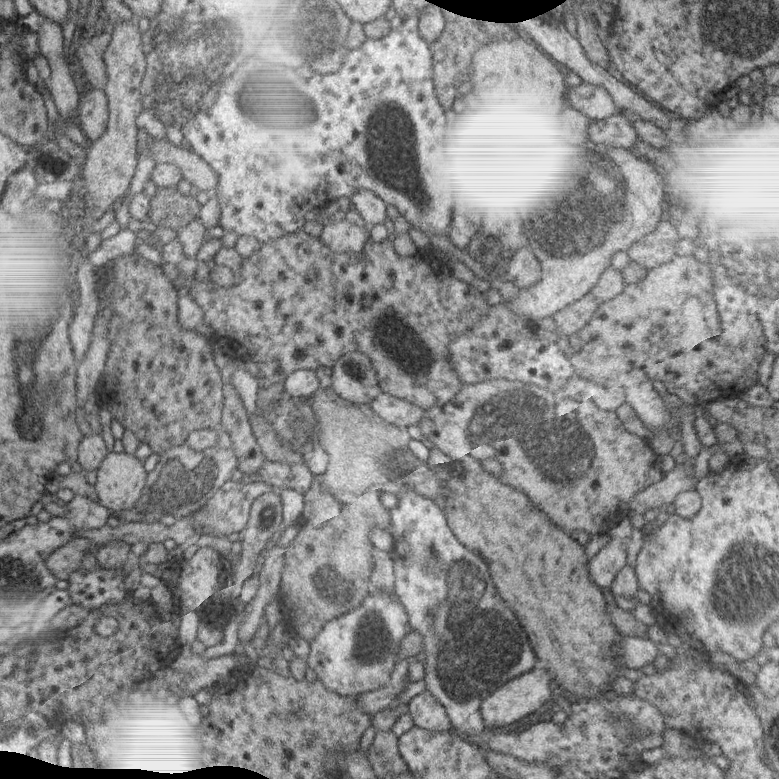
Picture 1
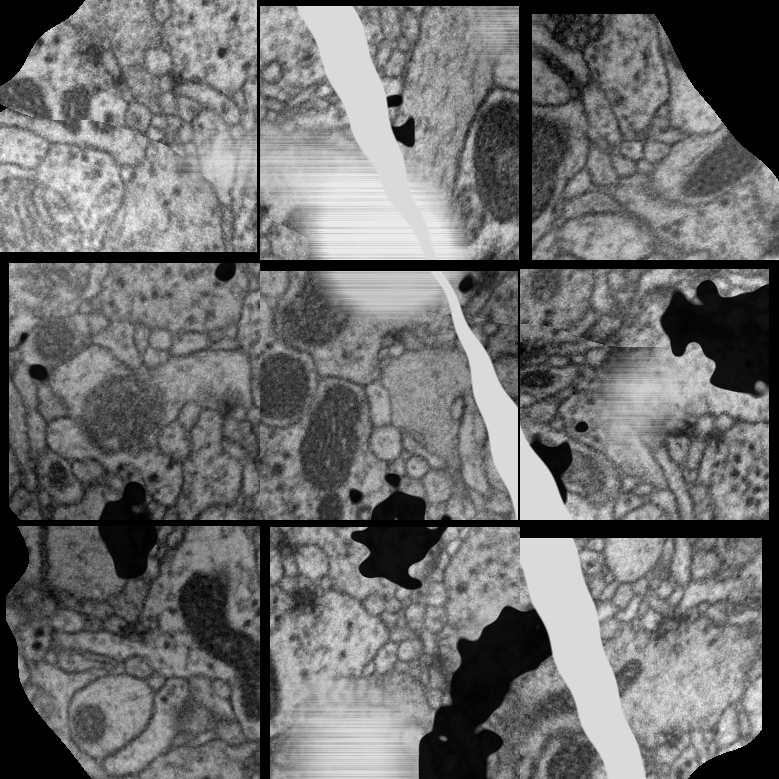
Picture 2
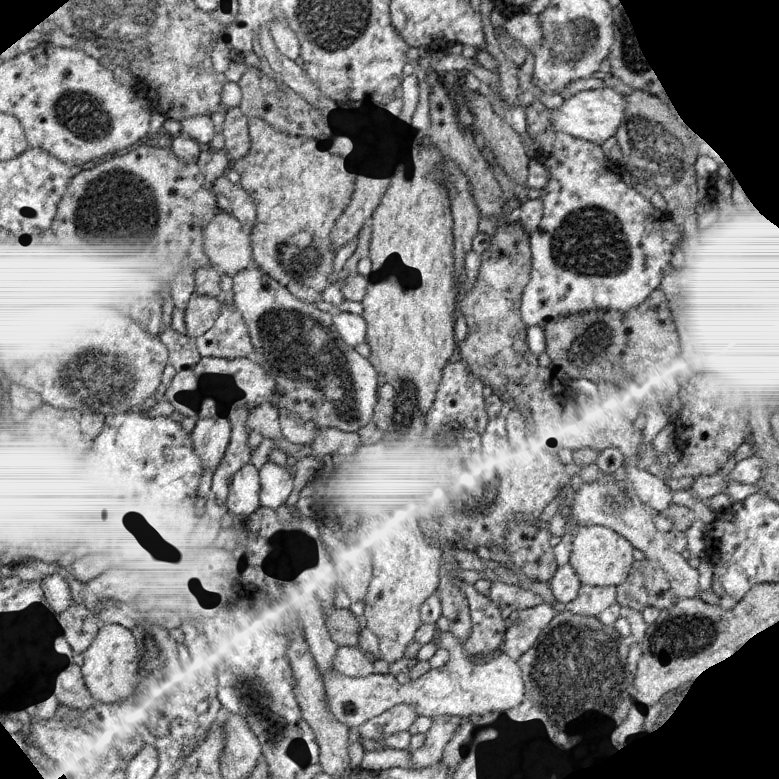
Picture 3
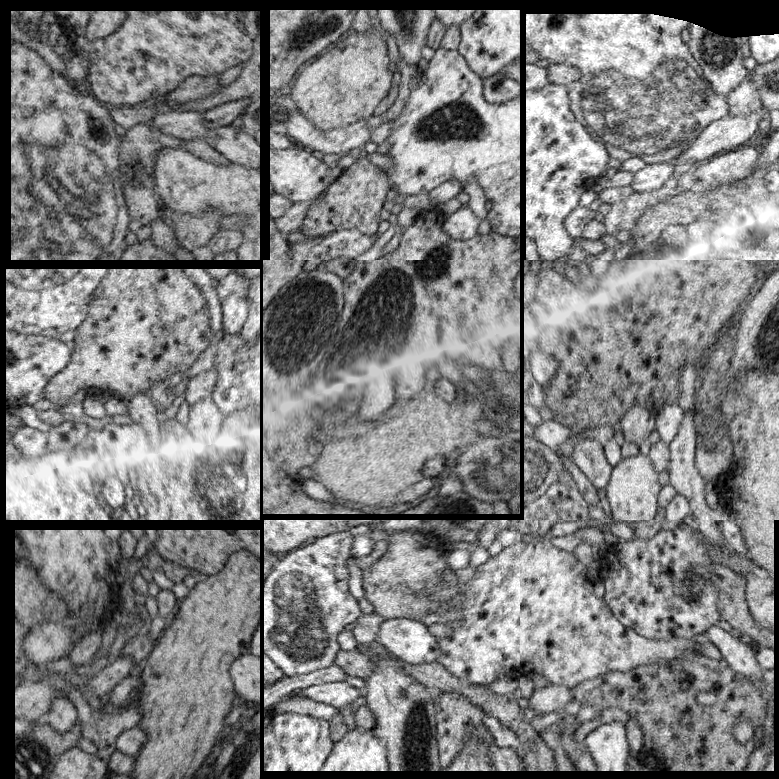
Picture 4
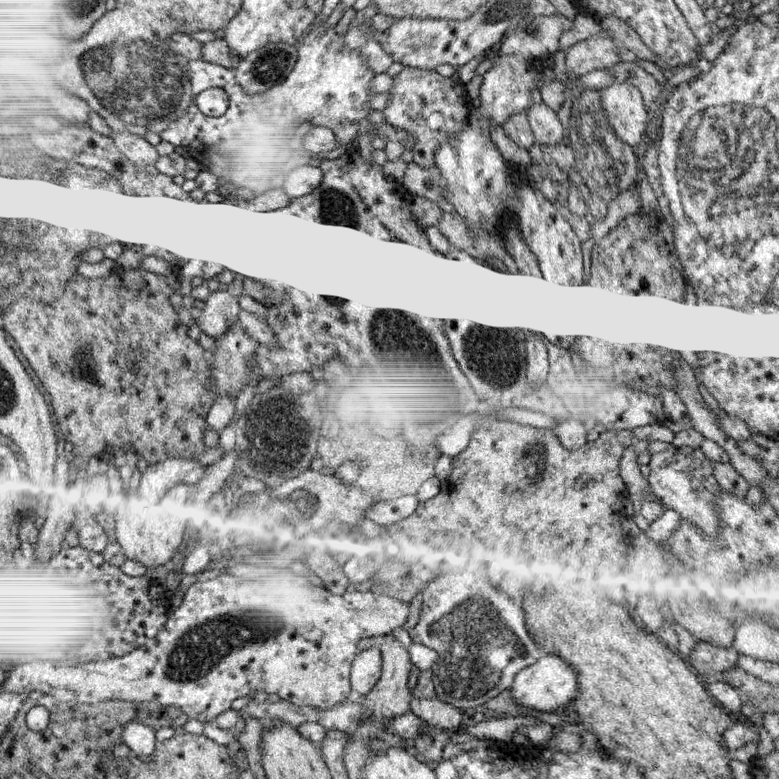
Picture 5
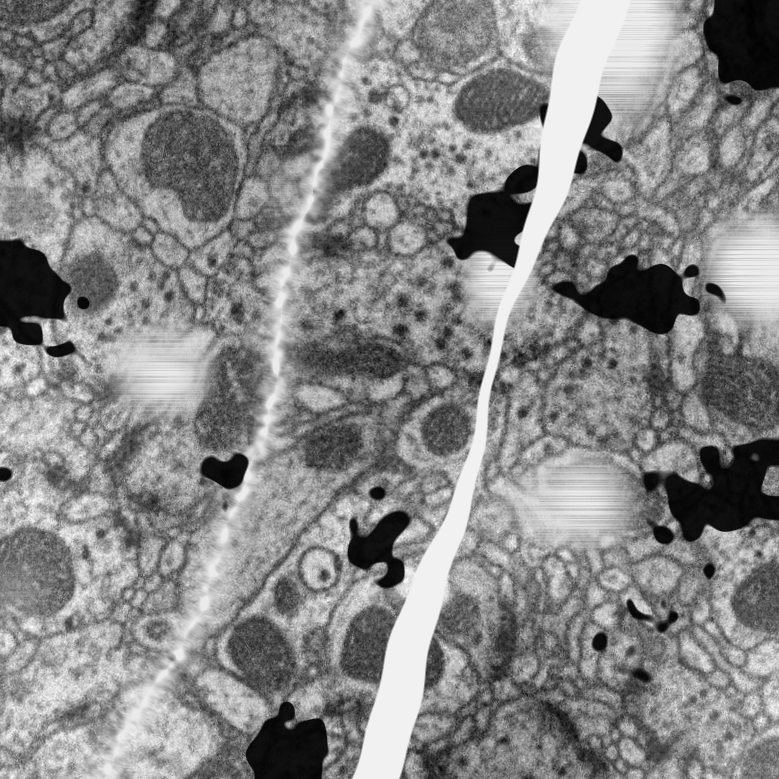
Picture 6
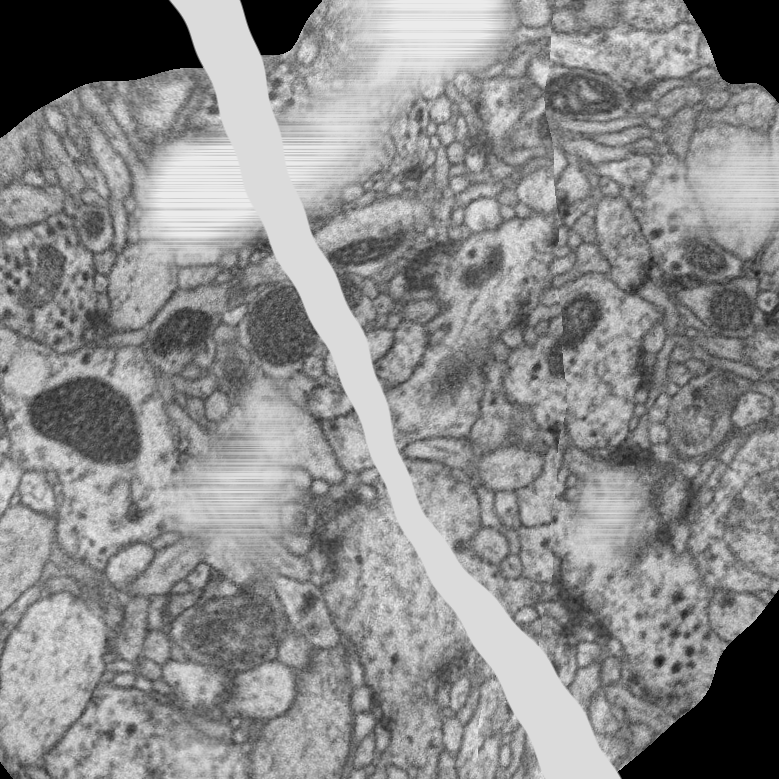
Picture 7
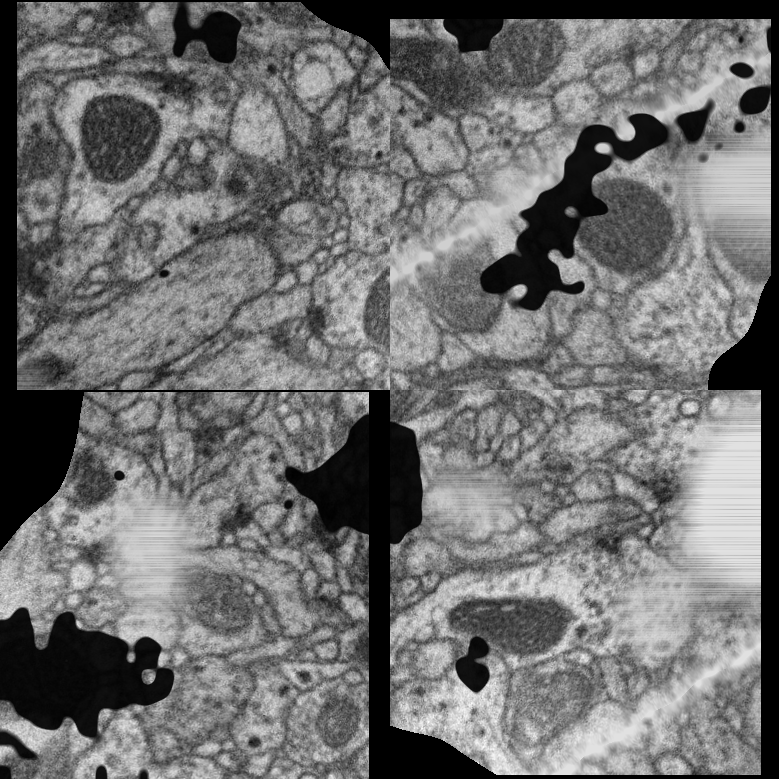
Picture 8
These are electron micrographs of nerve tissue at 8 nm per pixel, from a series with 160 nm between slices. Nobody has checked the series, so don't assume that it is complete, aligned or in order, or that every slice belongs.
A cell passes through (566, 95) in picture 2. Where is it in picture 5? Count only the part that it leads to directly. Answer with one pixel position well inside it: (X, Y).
(543, 688)

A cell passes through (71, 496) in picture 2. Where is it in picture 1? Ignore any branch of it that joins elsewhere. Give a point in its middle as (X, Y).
(596, 102)

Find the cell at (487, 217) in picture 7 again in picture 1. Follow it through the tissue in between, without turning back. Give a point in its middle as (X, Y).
(342, 238)

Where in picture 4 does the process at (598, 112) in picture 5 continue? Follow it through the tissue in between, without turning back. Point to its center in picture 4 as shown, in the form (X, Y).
(194, 231)

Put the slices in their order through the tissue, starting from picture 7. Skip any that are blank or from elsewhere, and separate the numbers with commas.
7, 5, 4, 2, 1, 6, 8, 3

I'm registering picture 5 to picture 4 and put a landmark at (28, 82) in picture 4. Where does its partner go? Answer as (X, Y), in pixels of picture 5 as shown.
(760, 55)

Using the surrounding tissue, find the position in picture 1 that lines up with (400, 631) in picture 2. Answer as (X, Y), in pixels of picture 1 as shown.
(203, 250)

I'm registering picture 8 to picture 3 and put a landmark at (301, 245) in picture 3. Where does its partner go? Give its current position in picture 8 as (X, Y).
(548, 48)

